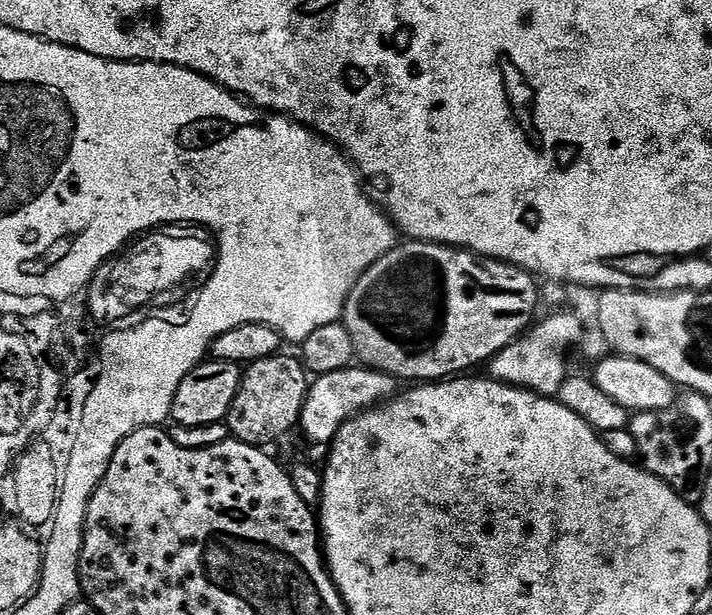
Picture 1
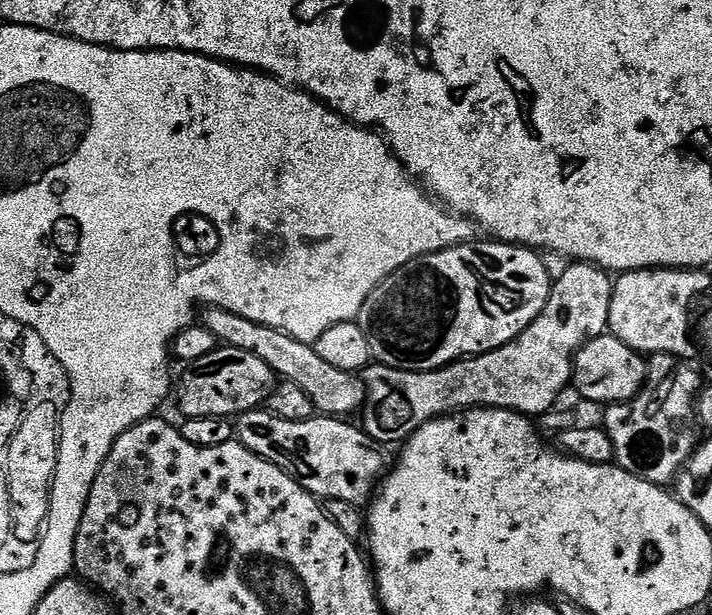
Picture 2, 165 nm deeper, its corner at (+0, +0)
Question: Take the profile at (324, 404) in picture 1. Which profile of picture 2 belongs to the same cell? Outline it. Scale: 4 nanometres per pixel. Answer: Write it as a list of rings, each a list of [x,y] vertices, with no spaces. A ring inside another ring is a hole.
[[[572,262],[569,263],[566,274],[562,274],[562,278],[553,283],[552,297],[548,299],[538,318],[534,318],[534,322],[530,322],[530,326],[526,326],[526,330],[522,330],[518,338],[506,342],[506,346],[498,346],[498,350],[490,350],[481,356],[456,360],[445,368],[429,372],[407,372],[379,362],[369,364],[362,373],[364,433],[381,446],[400,446],[418,429],[426,426],[426,422],[471,408],[505,408],[511,412],[521,412],[529,418],[537,418],[555,409],[561,403],[559,400],[564,387],[573,383],[572,365],[576,363],[576,353],[588,341],[608,332],[613,283],[613,277],[603,268],[597,268],[594,264]]]

